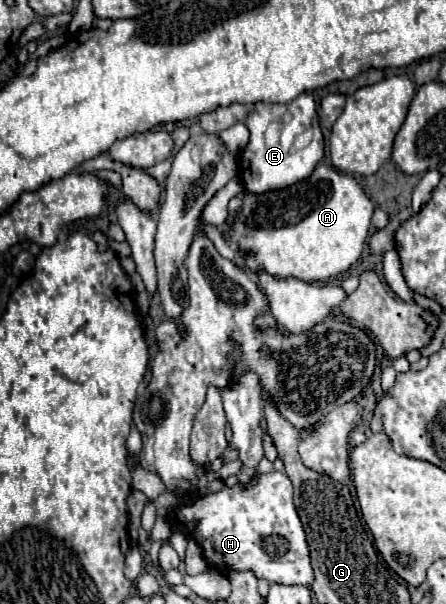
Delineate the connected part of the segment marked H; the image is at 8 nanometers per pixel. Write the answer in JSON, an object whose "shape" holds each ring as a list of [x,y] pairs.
{"shape":[[[258,472],[250,478],[248,486],[236,482],[232,488],[222,486],[218,492],[190,494],[168,512],[168,522],[174,530],[196,534],[206,562],[224,574],[230,570],[250,570],[256,578],[264,578],[270,584],[310,586],[314,572],[292,492],[294,486],[284,472]]]}

